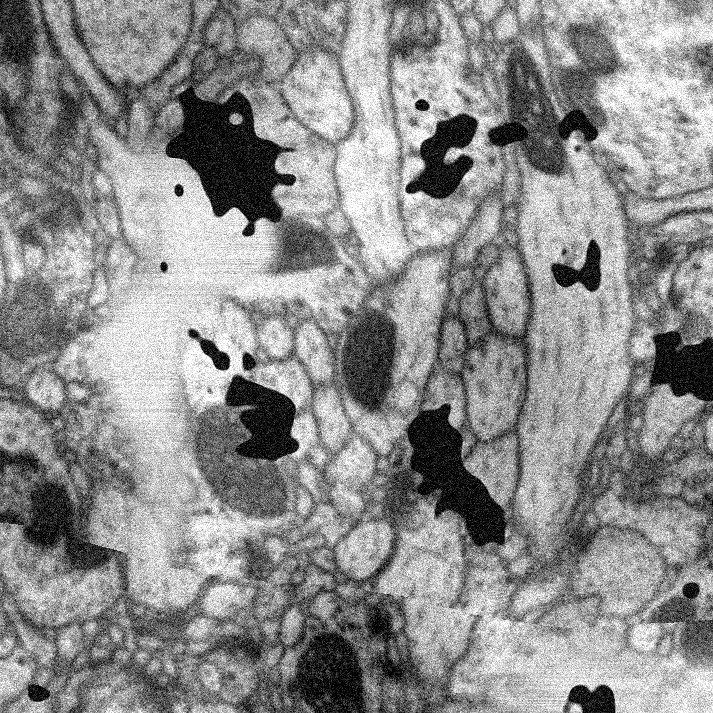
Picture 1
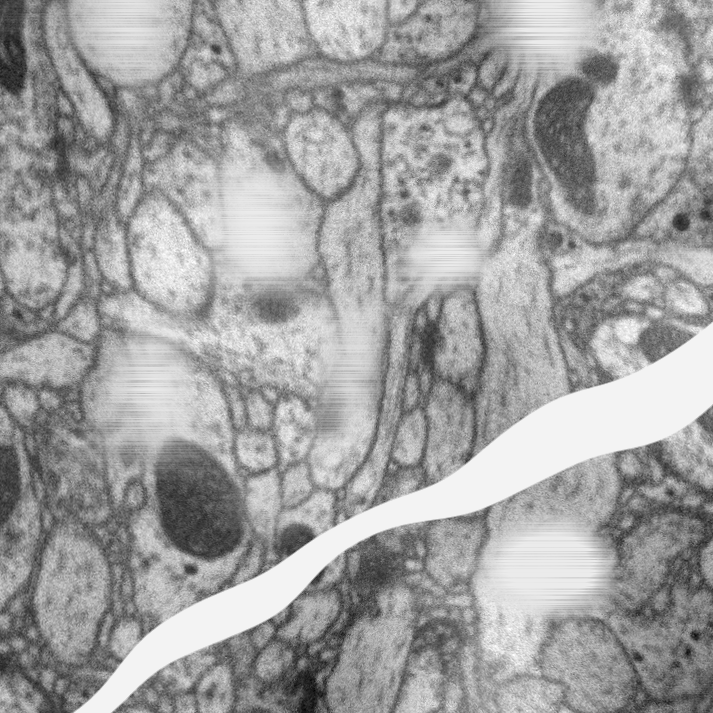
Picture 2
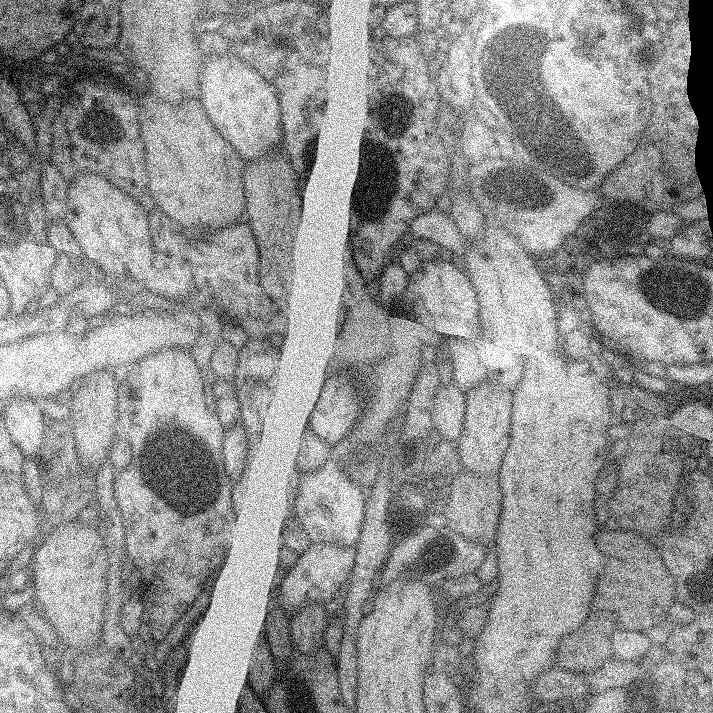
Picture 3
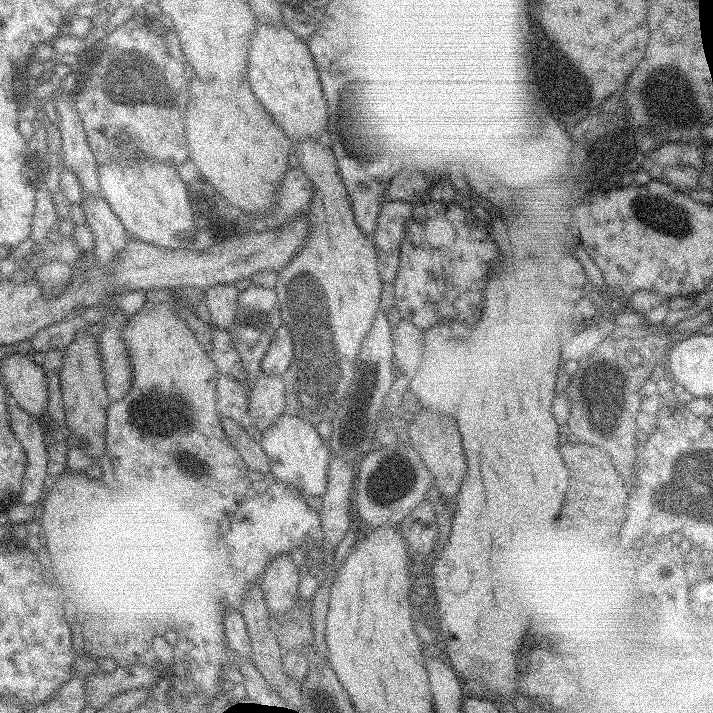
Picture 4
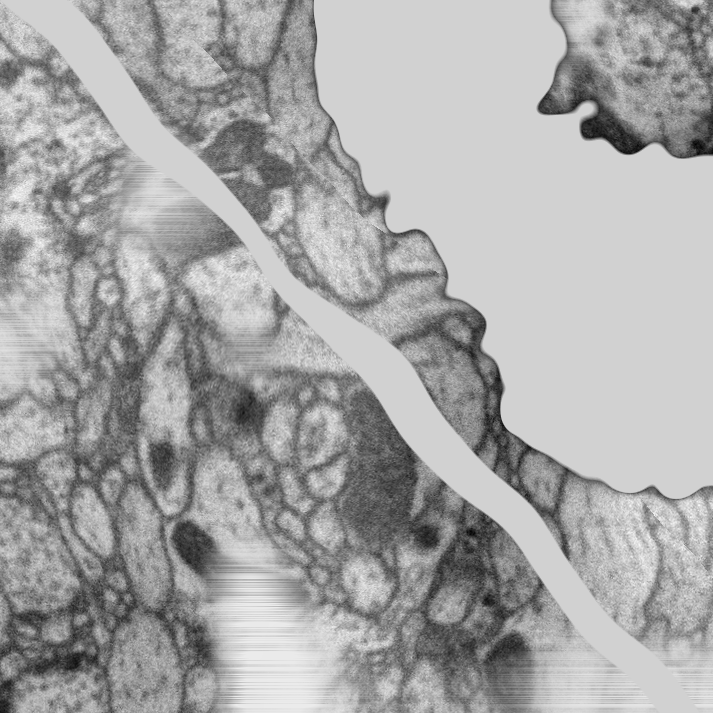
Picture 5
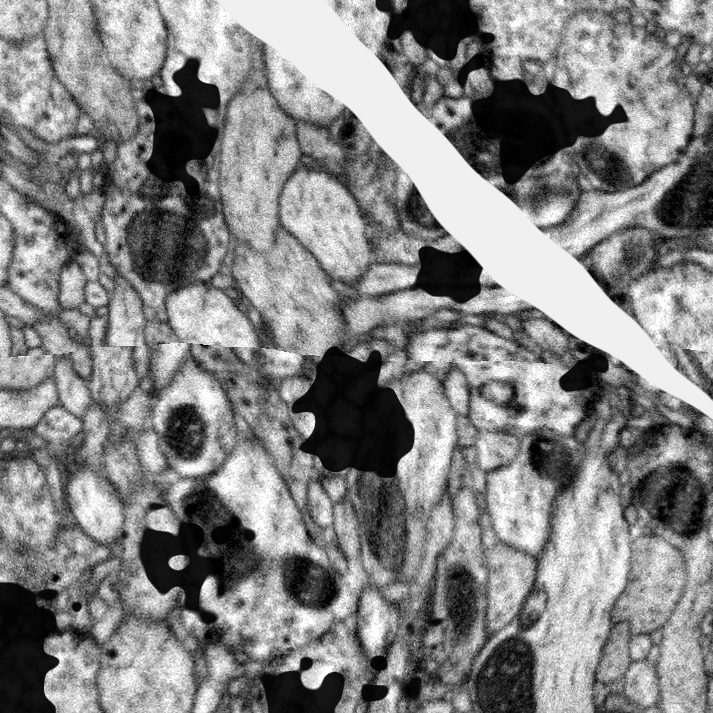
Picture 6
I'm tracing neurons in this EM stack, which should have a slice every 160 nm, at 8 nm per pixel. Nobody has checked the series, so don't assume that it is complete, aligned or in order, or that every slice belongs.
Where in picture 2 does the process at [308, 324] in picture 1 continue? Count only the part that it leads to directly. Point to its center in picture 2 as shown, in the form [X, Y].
[295, 426]

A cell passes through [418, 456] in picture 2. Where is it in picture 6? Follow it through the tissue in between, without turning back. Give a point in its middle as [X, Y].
[495, 449]

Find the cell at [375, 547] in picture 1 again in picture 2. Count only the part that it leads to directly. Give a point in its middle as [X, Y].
[311, 617]

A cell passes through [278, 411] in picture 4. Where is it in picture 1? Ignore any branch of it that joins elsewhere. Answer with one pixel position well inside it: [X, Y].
[334, 428]

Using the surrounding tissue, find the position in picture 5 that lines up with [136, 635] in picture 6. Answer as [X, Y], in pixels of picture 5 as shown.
[137, 652]

